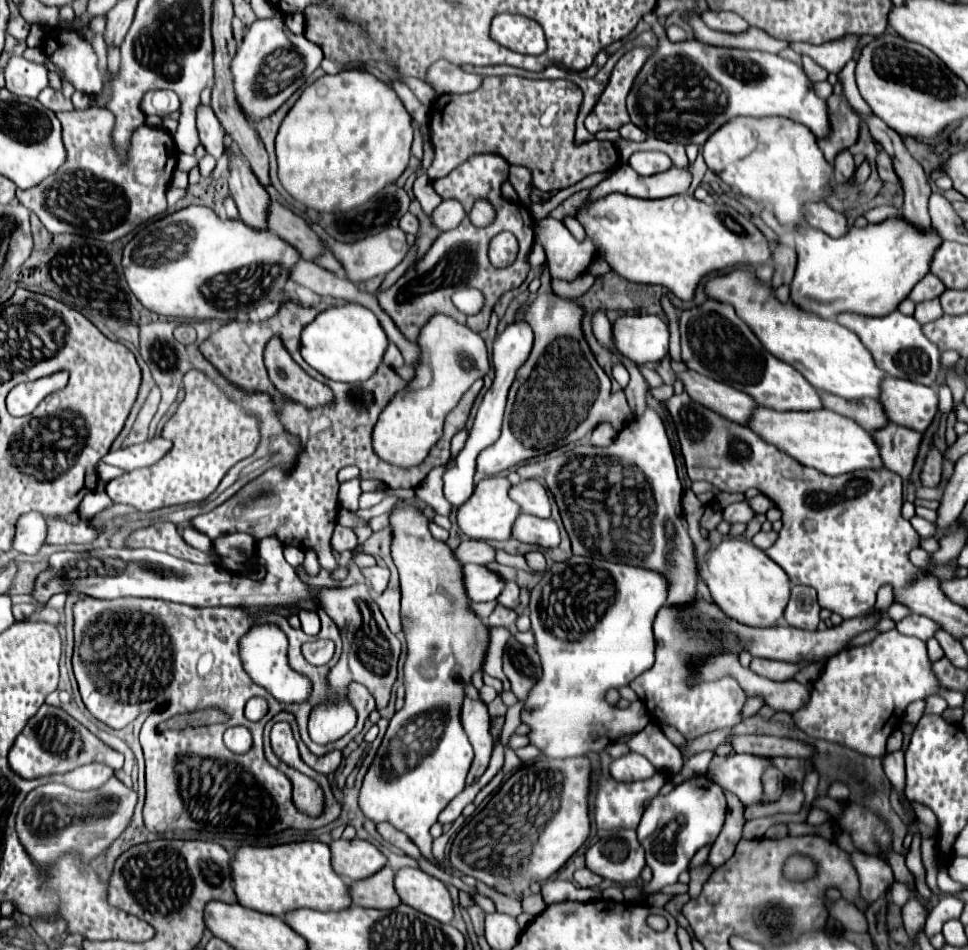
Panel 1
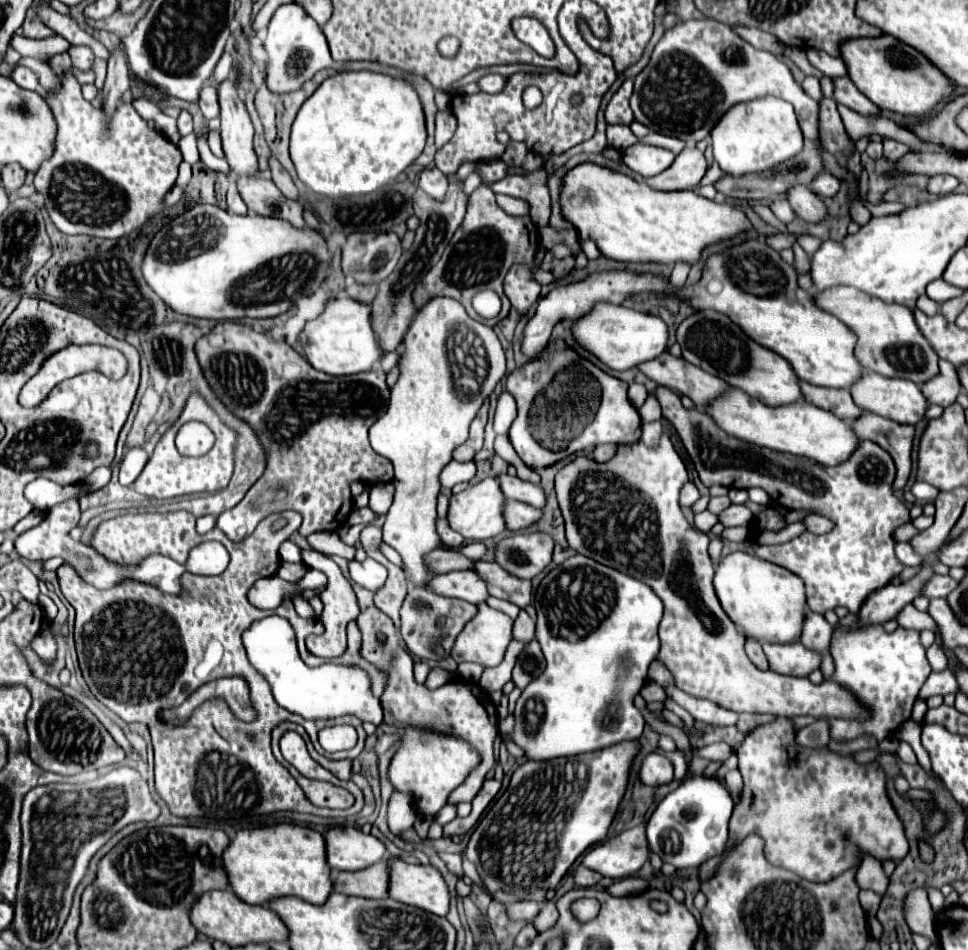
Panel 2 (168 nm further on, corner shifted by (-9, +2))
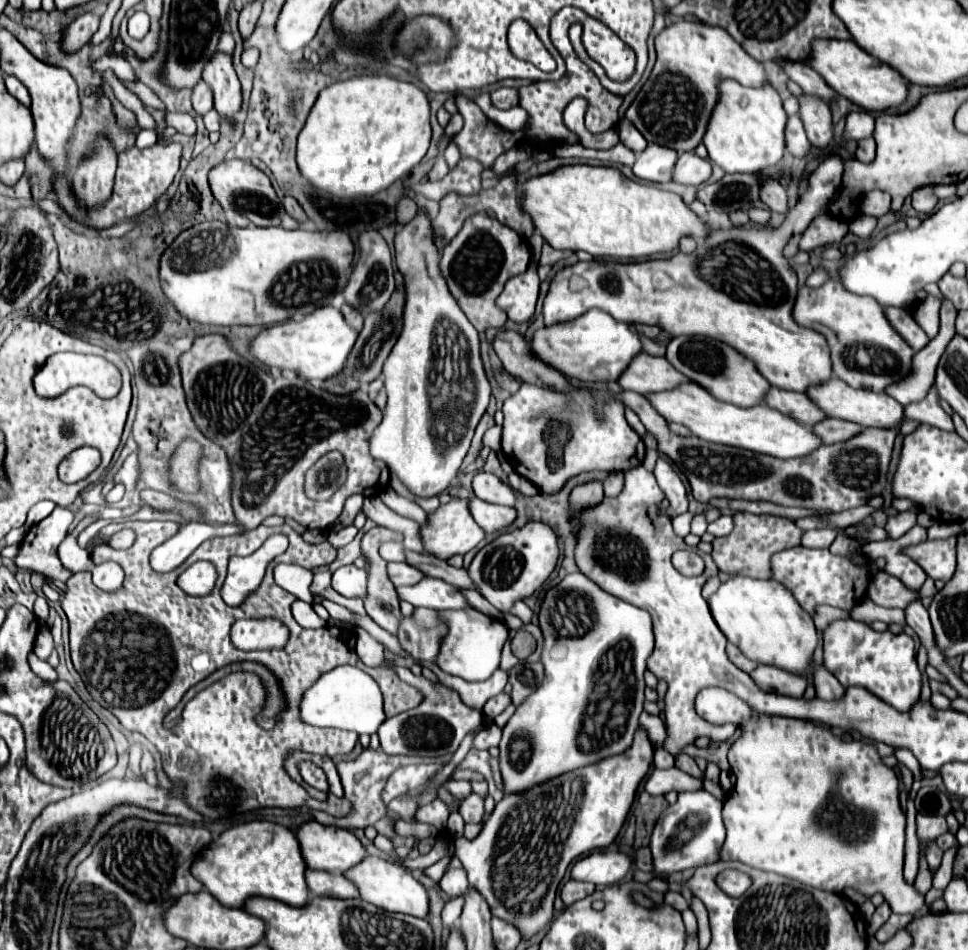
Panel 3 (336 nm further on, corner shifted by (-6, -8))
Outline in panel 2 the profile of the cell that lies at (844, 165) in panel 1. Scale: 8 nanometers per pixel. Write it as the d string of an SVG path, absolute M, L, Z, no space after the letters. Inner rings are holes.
M820 99L820 121L818 121L818 131L820 131L820 143L826 151L832 155L838 153L850 153L854 149L854 143L848 139L846 129L842 125L842 119L836 109L834 99Z

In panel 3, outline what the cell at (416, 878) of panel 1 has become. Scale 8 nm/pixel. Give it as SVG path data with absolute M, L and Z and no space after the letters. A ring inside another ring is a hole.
M369 855L367 861L361 861L359 865L355 865L355 869L351 869L351 873L345 873L345 875L351 877L355 885L359 885L359 893L365 901L377 905L383 911L399 911L413 917L421 917L421 919L429 915L429 891L399 863Z

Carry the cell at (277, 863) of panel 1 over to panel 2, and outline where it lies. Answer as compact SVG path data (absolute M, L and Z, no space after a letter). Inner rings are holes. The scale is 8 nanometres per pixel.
M278 823L236 831L230 847L222 853L232 891L250 905L266 905L274 897L294 895L308 903L322 905L332 893L332 873L326 863L324 837L302 825Z

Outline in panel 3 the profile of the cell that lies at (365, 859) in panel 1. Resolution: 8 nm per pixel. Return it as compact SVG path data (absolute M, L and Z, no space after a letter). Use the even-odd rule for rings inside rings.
M313 821L305 823L297 831L297 837L303 849L303 857L307 857L309 869L345 873L367 857L365 847L347 829L325 827Z

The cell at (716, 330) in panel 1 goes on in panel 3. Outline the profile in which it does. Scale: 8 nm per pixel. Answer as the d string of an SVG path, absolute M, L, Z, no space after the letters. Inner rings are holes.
M701 335L673 337L667 345L665 357L671 361L671 365L675 365L675 369L679 369L693 383L703 385L709 393L715 393L715 397L719 399L727 403L735 403L745 409L763 405L765 395L771 389L771 383L759 373L757 365L751 359L743 357L737 349L713 337L701 337Z

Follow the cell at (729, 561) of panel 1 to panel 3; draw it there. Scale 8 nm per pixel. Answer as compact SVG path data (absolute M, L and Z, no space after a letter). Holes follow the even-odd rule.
M733 575L711 595L709 607L723 635L737 645L747 657L765 665L779 665L791 673L805 673L817 645L813 619L797 603L793 593L775 579L753 579Z

